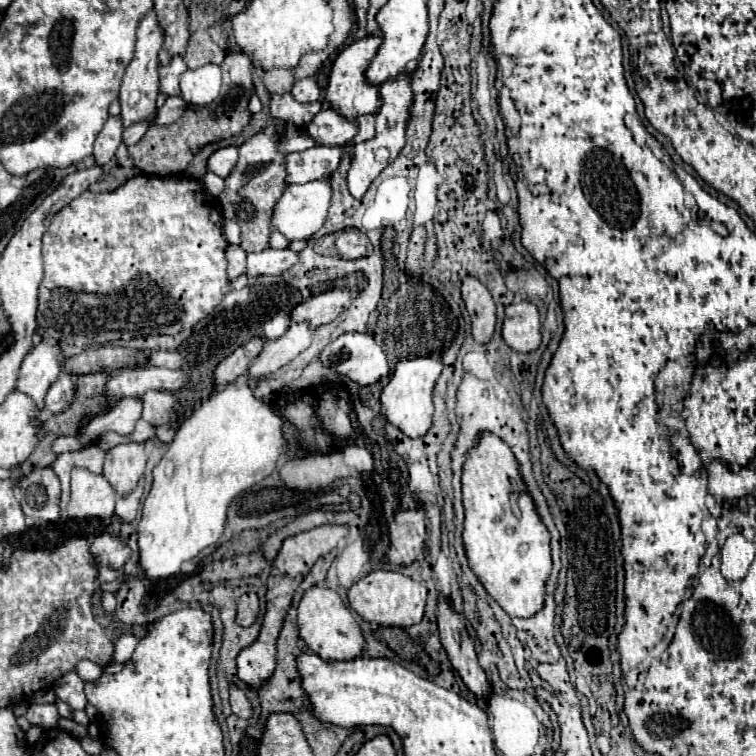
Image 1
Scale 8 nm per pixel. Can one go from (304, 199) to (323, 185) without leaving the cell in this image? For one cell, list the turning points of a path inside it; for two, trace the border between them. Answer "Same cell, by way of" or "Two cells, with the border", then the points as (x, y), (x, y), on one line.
Same cell, by way of (314, 195)

